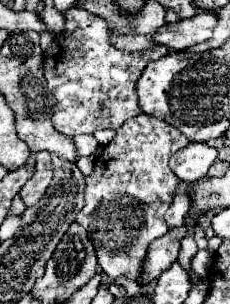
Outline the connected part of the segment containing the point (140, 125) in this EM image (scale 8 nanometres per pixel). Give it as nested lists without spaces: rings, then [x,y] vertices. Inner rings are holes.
[[[137,115],[123,123],[113,141],[95,157],[93,173],[85,177],[85,207],[77,213],[75,223],[87,229],[99,267],[111,281],[117,277],[137,281],[143,275],[151,241],[167,233],[165,211],[179,181],[169,167],[169,159],[187,143],[177,127],[151,119],[151,115]]]

